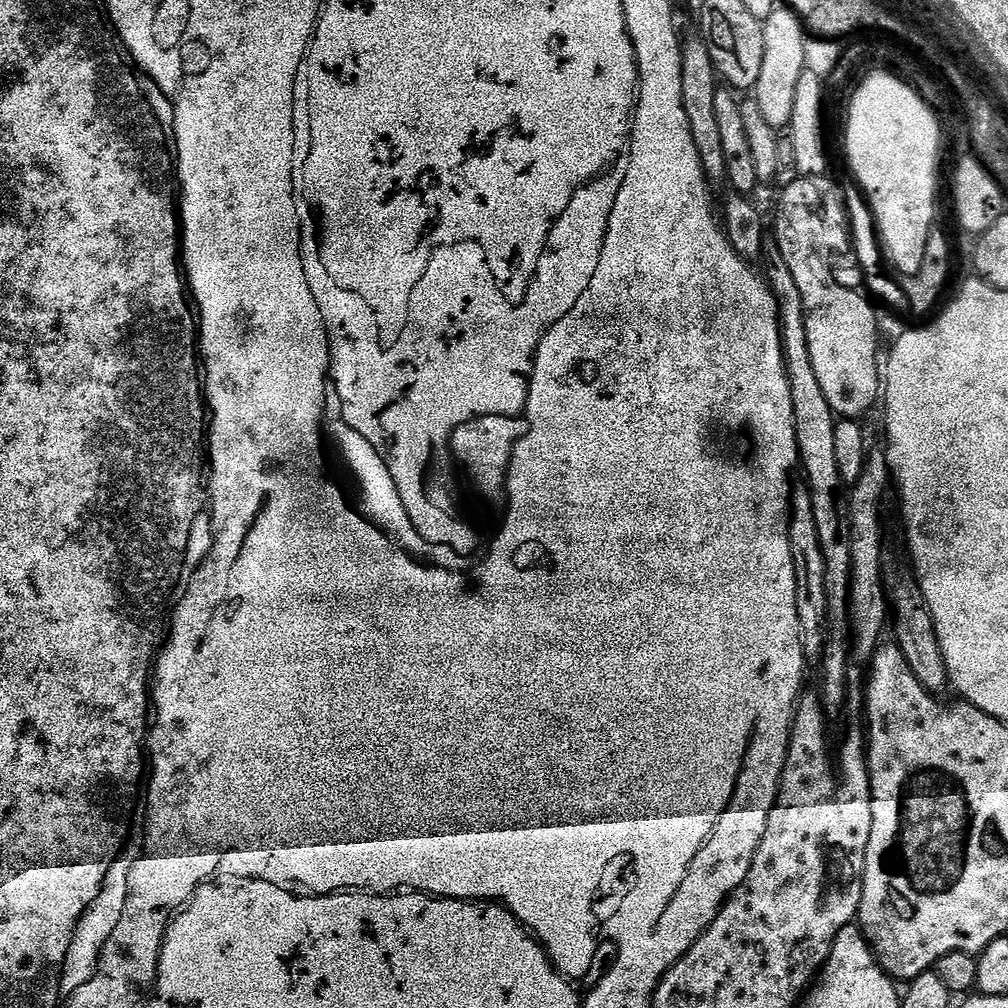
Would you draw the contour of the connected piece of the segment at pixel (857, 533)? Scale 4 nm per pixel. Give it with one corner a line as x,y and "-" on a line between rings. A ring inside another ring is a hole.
883,451
867,453
864,473
850,488
850,511
848,525
852,539
852,595
850,597
850,632
854,660
864,664
876,652
884,623
890,620
888,595
884,592
884,558
886,549
880,530
880,503
884,500
884,487
890,484
888,457
-
852,494
852,496
851,496

